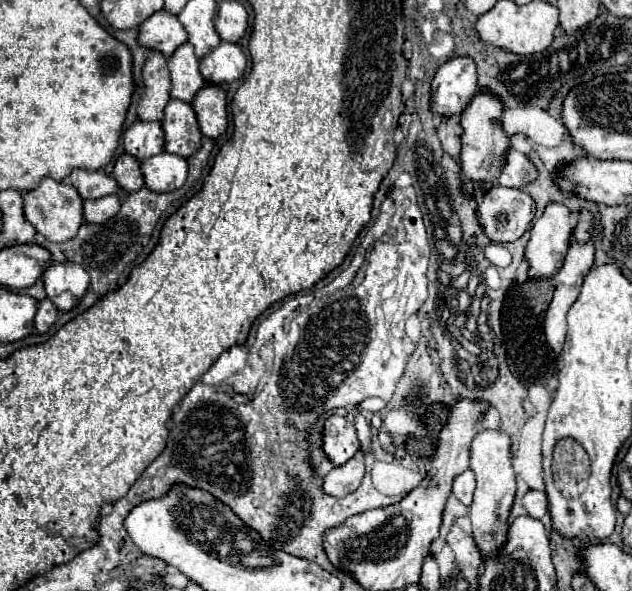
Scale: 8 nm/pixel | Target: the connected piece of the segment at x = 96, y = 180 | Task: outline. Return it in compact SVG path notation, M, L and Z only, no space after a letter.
M73 170L69 182L79 190L81 198L101 198L109 194L117 194L121 188L115 178L107 176L105 172L91 172L91 170Z

